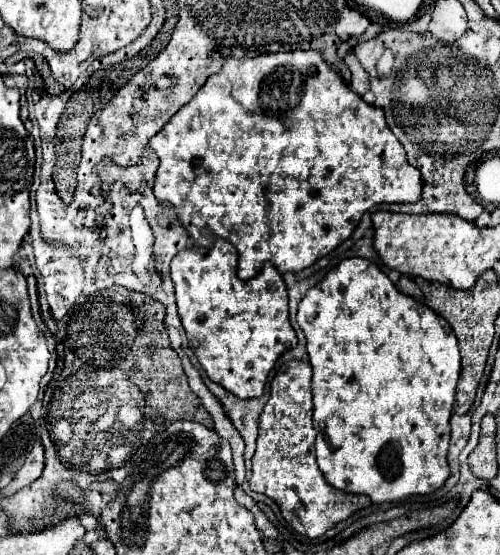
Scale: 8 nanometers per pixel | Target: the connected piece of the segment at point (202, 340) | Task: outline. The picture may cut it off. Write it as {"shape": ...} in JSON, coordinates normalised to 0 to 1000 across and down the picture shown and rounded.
{"shape":[[[434,429],[422,447],[370,447],[362,450],[342,472],[342,505],[350,512],[354,555],[362,584],[374,598],[378,623],[386,627],[398,656],[410,663],[414,677],[442,692],[454,706],[470,710],[474,717],[518,717],[526,710],[534,677],[550,659],[554,645],[594,623],[594,602],[578,584],[578,537],[566,497],[554,490],[550,479],[530,476],[518,497],[502,505],[478,505],[474,490],[474,454],[458,432]]]}

